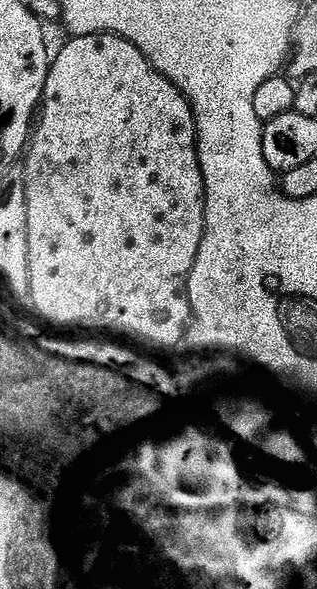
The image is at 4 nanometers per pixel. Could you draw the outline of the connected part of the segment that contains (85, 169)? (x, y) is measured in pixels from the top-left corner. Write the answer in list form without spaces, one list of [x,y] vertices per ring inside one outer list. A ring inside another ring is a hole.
[[[89,32],[80,38],[72,37],[59,51],[54,51],[51,67],[47,70],[47,79],[43,89],[41,113],[37,125],[29,139],[25,151],[25,200],[29,220],[29,252],[31,277],[34,278],[33,294],[39,309],[43,310],[42,321],[49,324],[52,320],[69,326],[73,322],[88,321],[105,323],[119,328],[133,329],[144,337],[155,341],[175,342],[183,331],[183,322],[187,318],[187,302],[184,301],[183,282],[188,266],[197,258],[197,248],[205,232],[205,180],[199,163],[199,141],[193,108],[189,100],[172,82],[129,40],[110,32]]]

